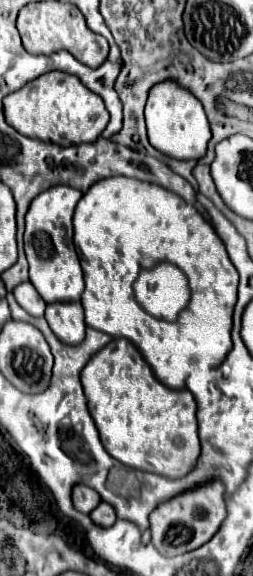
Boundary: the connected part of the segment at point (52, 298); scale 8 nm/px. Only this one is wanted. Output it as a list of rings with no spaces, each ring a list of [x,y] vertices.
[[[50,187],[50,191],[42,191],[42,195],[30,203],[26,213],[24,247],[30,265],[30,283],[48,305],[80,301],[84,291],[80,259],[72,243],[72,215],[80,197],[82,193],[74,191],[74,187]]]

